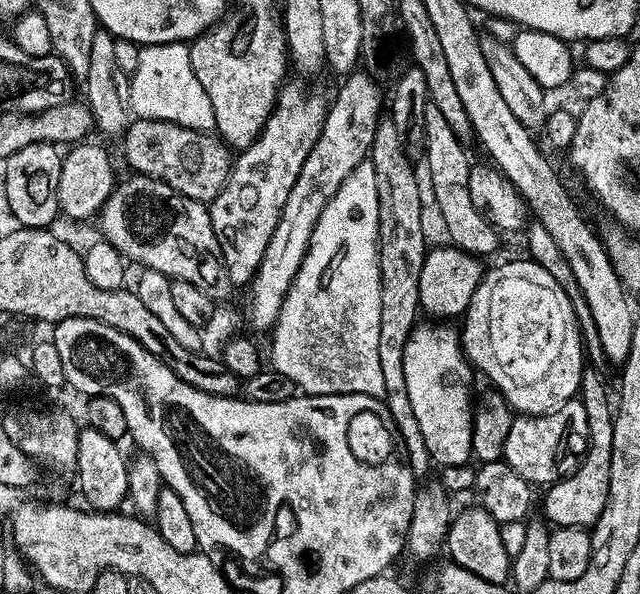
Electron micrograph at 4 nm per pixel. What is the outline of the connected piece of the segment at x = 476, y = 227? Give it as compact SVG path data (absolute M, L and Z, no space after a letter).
M435 113L426 120L426 170L430 173L430 186L434 189L434 202L442 213L442 222L446 225L446 234L453 245L475 256L487 256L498 246L499 231L487 222L484 215L472 204L468 196L468 176L472 159L466 155L464 147L458 143L455 127L450 126L444 116Z

